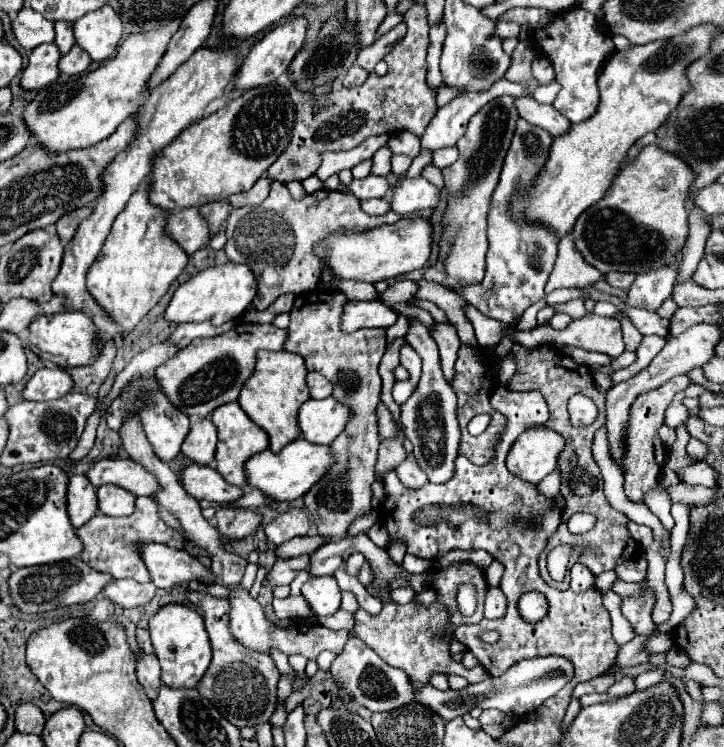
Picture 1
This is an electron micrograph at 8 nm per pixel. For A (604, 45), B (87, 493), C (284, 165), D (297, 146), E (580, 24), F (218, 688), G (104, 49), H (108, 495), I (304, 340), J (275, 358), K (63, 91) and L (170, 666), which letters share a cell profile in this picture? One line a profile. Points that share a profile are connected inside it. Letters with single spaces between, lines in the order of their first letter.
A E
B
C D
F
G
H
I
J
K
L

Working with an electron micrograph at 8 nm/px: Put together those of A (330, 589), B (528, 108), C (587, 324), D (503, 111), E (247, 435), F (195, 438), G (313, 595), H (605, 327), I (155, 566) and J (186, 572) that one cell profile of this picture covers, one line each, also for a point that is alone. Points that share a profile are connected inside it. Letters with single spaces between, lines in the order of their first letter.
A G
B
C H
D
E
F
I J

